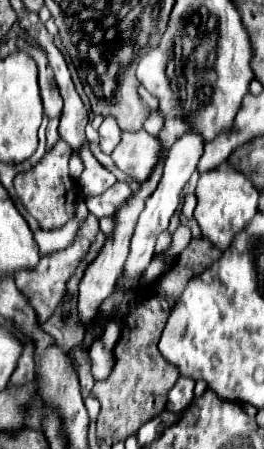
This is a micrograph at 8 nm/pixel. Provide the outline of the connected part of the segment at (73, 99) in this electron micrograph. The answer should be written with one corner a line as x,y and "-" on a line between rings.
43,47
43,49
47,53
49,65
55,75
55,83
57,83
59,93
65,103
63,113
61,113
61,123
59,123
59,135
73,149
79,149
79,145
85,143
85,125
89,123
87,109
75,91
71,73
67,69
67,63
65,63
65,57
61,55
61,51
57,47

